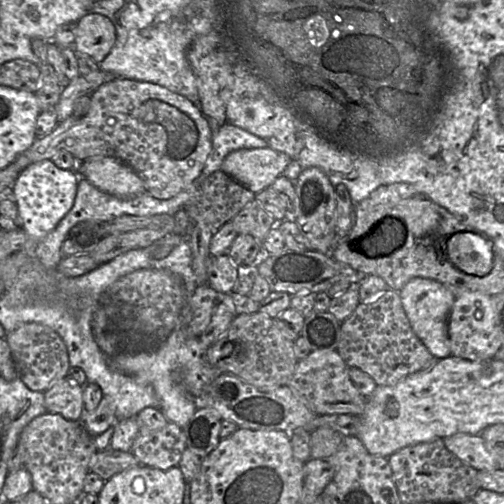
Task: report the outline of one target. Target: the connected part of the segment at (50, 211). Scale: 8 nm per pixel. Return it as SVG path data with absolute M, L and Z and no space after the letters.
M52 159L32 163L24 168L12 188L16 198L19 216L23 221L23 230L36 243L43 240L72 208L79 175L74 170L58 168Z

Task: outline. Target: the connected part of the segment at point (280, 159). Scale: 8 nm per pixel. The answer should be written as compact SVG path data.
M269 148L239 149L226 156L222 171L247 187L258 192L269 188L281 176L291 158L283 152Z

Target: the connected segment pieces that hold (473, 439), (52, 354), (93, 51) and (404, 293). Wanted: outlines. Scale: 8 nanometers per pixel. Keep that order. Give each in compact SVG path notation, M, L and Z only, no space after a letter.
M457 433L444 438L445 447L462 462L477 471L497 469L497 464L485 446L481 434Z
M31 322L22 325L6 335L18 377L32 391L45 392L55 383L67 378L69 355L60 335L40 323Z
M91 13L77 22L76 52L84 53L100 64L110 53L117 39L112 21L99 13Z
M412 278L399 294L413 332L429 352L437 359L451 355L448 320L456 296L441 283L424 278Z

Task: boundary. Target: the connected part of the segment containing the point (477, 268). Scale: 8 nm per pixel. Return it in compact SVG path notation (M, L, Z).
M458 232L448 241L448 258L462 272L484 276L493 267L493 253L487 240L471 232Z

